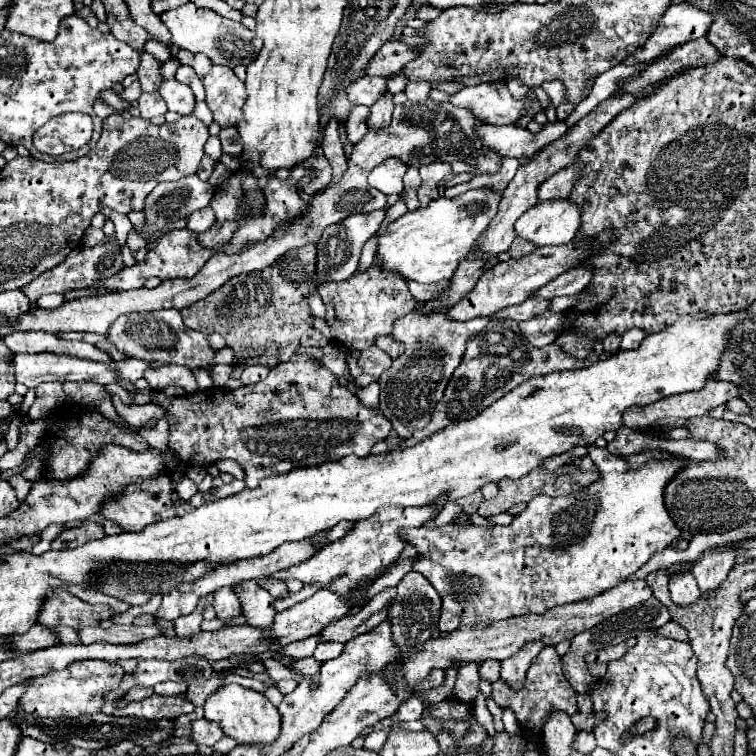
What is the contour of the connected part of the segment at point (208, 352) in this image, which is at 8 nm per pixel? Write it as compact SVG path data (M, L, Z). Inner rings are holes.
M162 309L162 311L150 311L150 313L130 313L120 315L108 329L108 339L112 345L130 357L152 361L156 365L164 363L176 363L184 367L202 367L212 363L216 351L210 349L204 335L198 331L192 331L182 325L182 317L178 309Z

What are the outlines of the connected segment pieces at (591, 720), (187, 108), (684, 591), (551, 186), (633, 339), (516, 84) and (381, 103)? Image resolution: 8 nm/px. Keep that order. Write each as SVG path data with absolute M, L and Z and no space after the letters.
M581 712L575 713L570 718L577 731L587 732L592 732L597 723L603 720L603 716L595 716L593 713L583 714Z
M176 79L162 81L160 87L158 87L158 95L166 101L168 111L176 111L180 115L192 115L196 99L194 99L188 85L184 85Z
M690 571L686 573L680 573L680 575L672 575L670 577L670 595L672 595L672 601L680 603L682 607L694 603L698 597L700 597L700 589L696 585L696 579L692 577Z
M570 165L554 173L550 179L546 179L538 187L538 203L548 201L548 199L566 199L572 193L572 183L576 175L580 175L580 171L576 171L576 165Z
M630 329L630 331L626 331L626 333L622 335L622 349L624 349L624 351L626 351L626 349L638 349L644 337L646 337L646 333L640 331L640 329Z
M510 79L506 82L507 87L516 100L524 100L525 95L529 91L529 88L526 87L519 79Z
M388 91L382 93L380 99L370 109L372 109L372 113L368 117L368 125L370 127L386 127L388 119L392 119L392 109L394 109L392 95Z

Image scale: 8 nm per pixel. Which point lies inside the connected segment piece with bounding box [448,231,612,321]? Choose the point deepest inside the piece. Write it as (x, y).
(511, 282)

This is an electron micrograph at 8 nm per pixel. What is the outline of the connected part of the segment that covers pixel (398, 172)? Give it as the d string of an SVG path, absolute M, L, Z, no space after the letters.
M388 159L369 173L368 183L374 189L382 191L384 195L400 195L404 189L403 177L406 169L408 167L400 163L400 159Z

